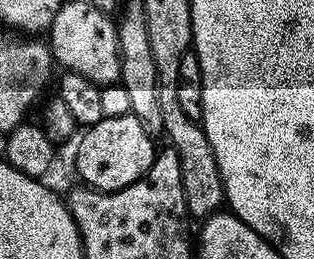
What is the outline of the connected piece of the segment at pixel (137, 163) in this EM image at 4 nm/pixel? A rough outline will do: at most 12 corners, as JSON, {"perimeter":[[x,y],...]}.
{"perimeter":[[132,115],[81,133],[83,185],[119,192],[150,171],[155,137]]}

